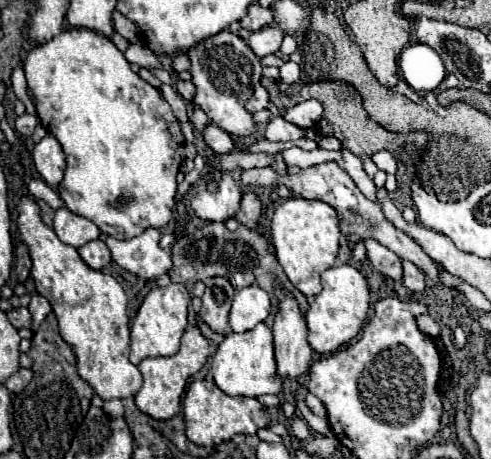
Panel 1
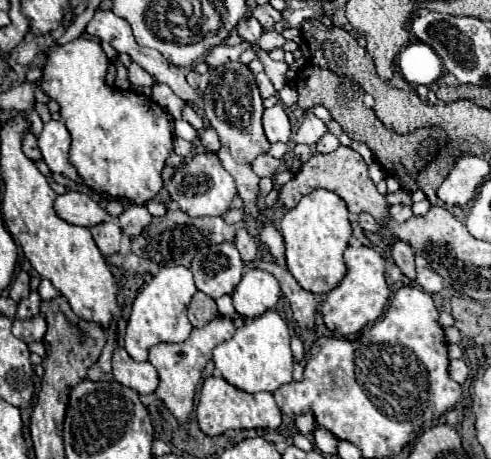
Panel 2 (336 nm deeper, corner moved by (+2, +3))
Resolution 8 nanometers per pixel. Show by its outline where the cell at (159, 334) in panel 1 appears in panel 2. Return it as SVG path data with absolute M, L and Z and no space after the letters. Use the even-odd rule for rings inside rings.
M173 265L163 267L135 297L131 317L127 323L125 335L125 351L135 361L147 361L147 349L157 343L181 343L191 333L191 323L187 319L187 305L195 295L197 287L193 283L193 275L187 267Z

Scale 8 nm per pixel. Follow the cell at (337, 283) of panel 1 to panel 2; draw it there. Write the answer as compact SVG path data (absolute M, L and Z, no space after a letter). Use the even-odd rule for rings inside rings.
M347 247L343 253L343 261L347 273L343 281L325 295L323 303L319 305L319 311L323 315L323 323L327 329L339 331L341 335L347 337L381 317L389 299L389 287L385 283L383 257L371 247Z

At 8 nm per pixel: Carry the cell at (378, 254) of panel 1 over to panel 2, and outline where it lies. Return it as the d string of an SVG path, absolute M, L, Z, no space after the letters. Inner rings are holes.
M395 241L393 245L391 245L391 257L393 257L393 261L395 261L395 265L401 269L401 273L407 277L407 279L415 279L415 263L413 263L413 257L415 257L415 253L413 253L413 249L407 245L407 243L403 243L403 241Z

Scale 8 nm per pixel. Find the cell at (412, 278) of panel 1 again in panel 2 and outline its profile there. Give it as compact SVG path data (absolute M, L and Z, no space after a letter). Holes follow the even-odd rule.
M417 255L415 265L417 265L417 283L423 287L423 291L437 293L443 289L443 279L433 269L429 269L429 265L423 257Z

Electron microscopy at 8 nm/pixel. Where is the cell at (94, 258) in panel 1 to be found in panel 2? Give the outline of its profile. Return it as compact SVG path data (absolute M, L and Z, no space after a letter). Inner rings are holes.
M103 221L95 227L91 227L91 235L93 235L93 241L97 243L99 251L107 257L107 255L113 255L119 251L119 243L121 243L121 229L117 225L117 221Z

